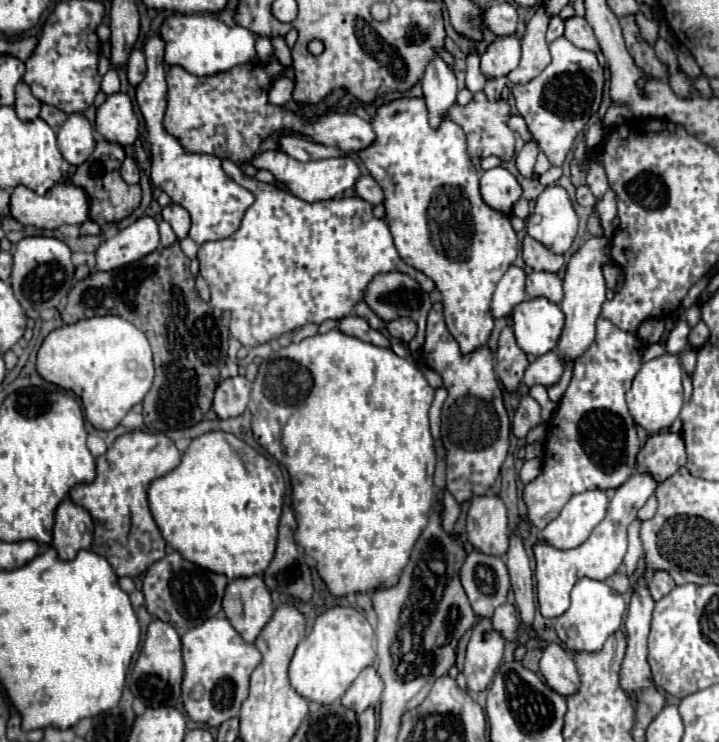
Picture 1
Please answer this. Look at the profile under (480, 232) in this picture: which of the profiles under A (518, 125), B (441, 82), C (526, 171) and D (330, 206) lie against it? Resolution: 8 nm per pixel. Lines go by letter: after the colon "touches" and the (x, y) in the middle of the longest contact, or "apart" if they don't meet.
A: apart
B: touches (428, 116)
C: apart
D: touches (403, 258)

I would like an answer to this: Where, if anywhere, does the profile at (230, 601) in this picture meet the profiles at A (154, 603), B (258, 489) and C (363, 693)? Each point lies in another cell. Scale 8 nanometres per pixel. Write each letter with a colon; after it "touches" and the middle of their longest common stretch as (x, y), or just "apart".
A: touches (222, 597)
B: touches (246, 577)
C: apart

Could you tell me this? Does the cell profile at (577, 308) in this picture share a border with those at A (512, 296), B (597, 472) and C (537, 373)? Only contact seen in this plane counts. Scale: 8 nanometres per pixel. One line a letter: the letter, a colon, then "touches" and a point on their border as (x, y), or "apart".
A: apart
B: touches (590, 344)
C: touches (559, 355)

